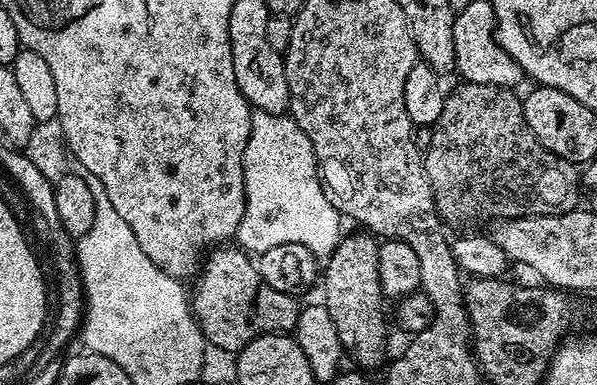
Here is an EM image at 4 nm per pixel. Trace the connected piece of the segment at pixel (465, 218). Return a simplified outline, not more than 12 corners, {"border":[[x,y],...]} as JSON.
{"border":[[462,83],[424,150],[447,226],[578,204],[522,97]]}

